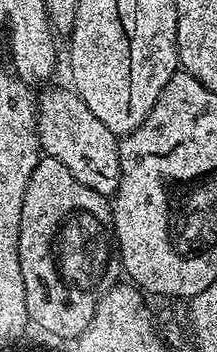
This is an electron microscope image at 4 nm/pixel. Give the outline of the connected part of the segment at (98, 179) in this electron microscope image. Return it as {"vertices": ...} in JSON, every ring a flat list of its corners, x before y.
{"vertices":[[44,88,37,97,40,150,46,156,57,159,57,163,62,163,77,183,85,183,85,187,104,195,115,194,121,179,120,138,109,131,109,127,105,127,105,123,101,123,89,107,85,107,74,88,51,88]]}

